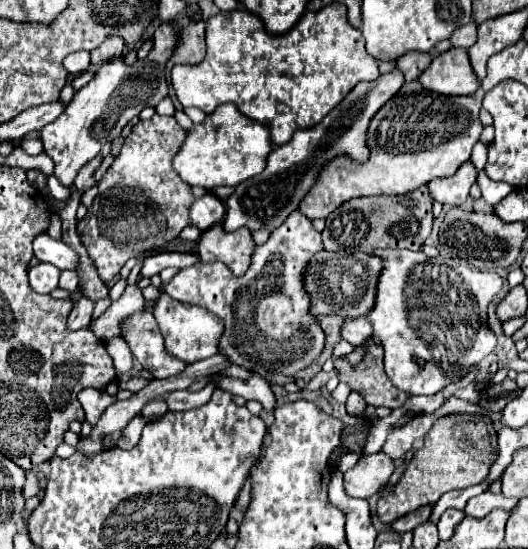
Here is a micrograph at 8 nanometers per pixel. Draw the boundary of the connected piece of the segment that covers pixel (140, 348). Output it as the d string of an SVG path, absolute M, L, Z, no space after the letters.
M142 311L132 315L122 325L122 337L130 345L134 357L140 365L150 371L156 379L166 379L172 375L180 375L188 363L182 363L174 355L170 355L164 347L164 339L154 323L154 315L150 311Z

